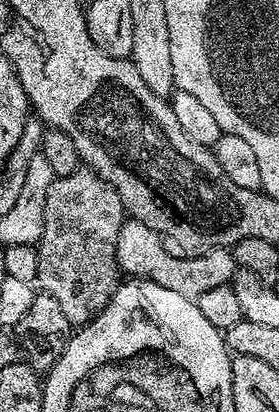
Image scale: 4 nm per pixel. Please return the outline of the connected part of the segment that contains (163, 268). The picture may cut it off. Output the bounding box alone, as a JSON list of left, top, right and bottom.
[117,220,238,300]

